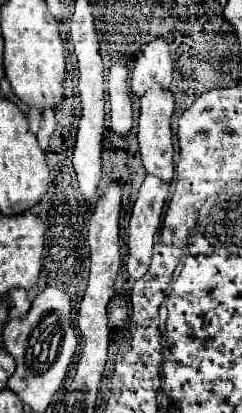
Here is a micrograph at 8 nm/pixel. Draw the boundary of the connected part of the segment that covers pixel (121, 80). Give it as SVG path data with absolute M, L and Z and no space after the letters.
M113 63L107 88L111 100L111 118L109 118L111 132L127 134L133 126L133 100L129 90L129 72L125 64Z

